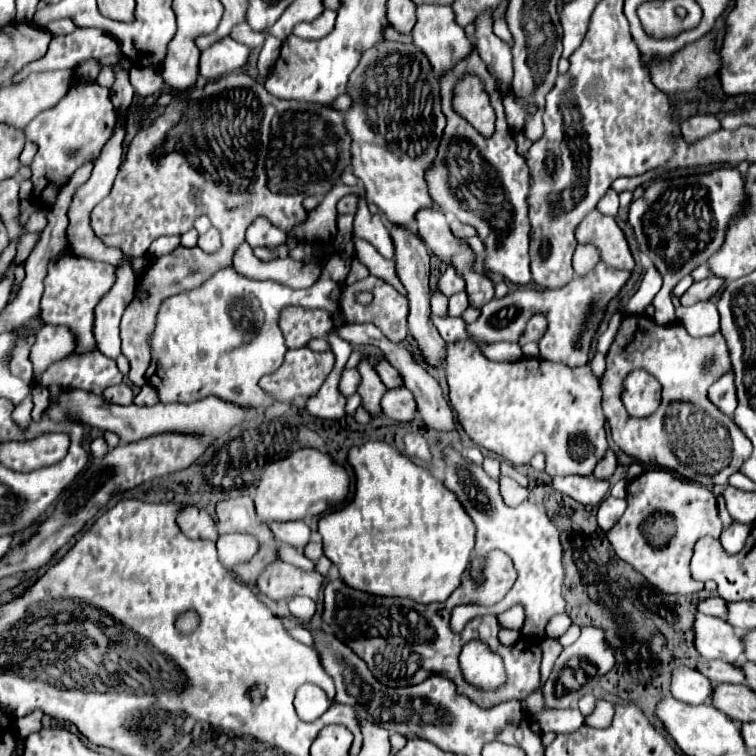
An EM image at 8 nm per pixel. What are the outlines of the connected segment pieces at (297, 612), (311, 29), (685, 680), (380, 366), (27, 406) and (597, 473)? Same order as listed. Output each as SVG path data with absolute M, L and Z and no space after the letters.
M291 597L289 611L295 619L301 621L301 625L309 625L317 607L315 607L315 601L311 601L309 597Z
M325 9L317 19L309 21L309 23L299 23L297 27L293 27L293 35L301 37L301 39L323 39L325 35L329 35L333 31L335 25L335 11Z
M677 667L673 669L669 691L677 701L683 701L689 705L701 705L701 703L711 701L713 685L697 669Z
M387 359L377 361L377 363L375 363L375 369L377 369L377 375L381 377L381 381L383 381L389 389L391 389L391 387L399 387L399 385L403 385L403 381L401 381L397 369L391 367L391 363L389 363Z
M27 397L23 403L19 403L13 411L13 421L17 427L27 429L31 425L31 409L33 409L33 401L31 397Z
M607 449L605 457L597 463L597 467L593 471L593 477L597 477L597 479L609 479L615 473L615 469L617 469L617 457L615 457L613 449Z

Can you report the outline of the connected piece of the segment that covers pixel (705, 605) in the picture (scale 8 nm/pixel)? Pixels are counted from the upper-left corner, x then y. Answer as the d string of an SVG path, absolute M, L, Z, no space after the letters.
M719 595L707 597L707 599L703 599L703 601L697 603L697 611L705 613L705 615L713 615L713 617L725 619L725 601Z

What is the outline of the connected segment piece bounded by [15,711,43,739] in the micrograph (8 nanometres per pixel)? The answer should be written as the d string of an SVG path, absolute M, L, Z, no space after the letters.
M35 711L35 713L27 715L27 717L21 717L21 719L17 719L17 721L15 721L15 725L17 725L19 737L21 737L21 739L25 739L29 733L33 733L33 731L39 731L39 729L41 729L41 717L43 717L43 713Z

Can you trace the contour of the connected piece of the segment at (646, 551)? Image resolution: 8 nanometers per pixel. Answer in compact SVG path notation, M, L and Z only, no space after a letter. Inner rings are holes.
M645 469L643 475L639 475L637 479L629 483L627 511L607 531L609 543L613 545L615 553L623 561L627 561L633 569L637 569L651 585L655 585L663 593L673 593L673 595L675 593L689 595L689 593L699 593L703 589L703 583L691 577L689 565L696 542L705 535L713 539L719 539L721 535L721 519L719 519L715 495L705 485L687 481L679 477L677 473L665 471L665 469ZM655 513L669 515L673 519L675 531L671 533L667 545L665 541L661 541L659 521L649 521ZM645 525L647 525L647 531L643 531ZM649 541L653 541L653 545Z

